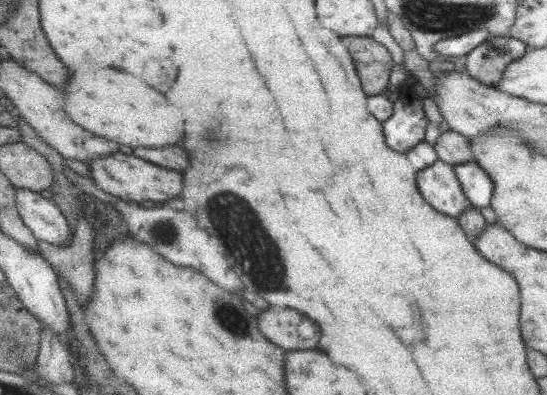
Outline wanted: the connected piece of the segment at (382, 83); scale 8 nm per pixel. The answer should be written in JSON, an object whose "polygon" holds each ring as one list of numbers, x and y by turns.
{"polygon":[[370,35,340,38,352,58,362,89,367,96,384,93,388,89,389,73,394,66,388,50]]}

